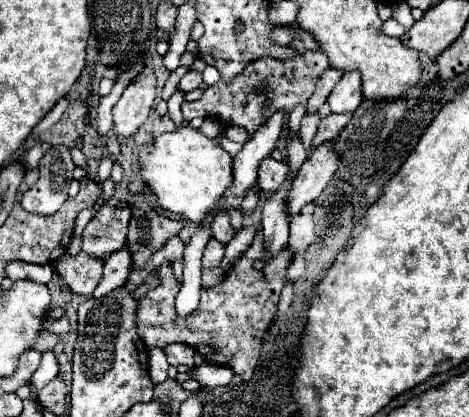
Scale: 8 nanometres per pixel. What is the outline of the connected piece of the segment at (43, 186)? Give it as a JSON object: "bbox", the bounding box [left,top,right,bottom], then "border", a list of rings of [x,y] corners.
{"bbox":[21,145,75,215],"border":[[[67,145],[49,147],[39,163],[41,177],[37,185],[31,187],[21,199],[25,211],[53,215],[53,211],[57,211],[67,199],[67,189],[73,179],[73,167],[75,165]]]}

